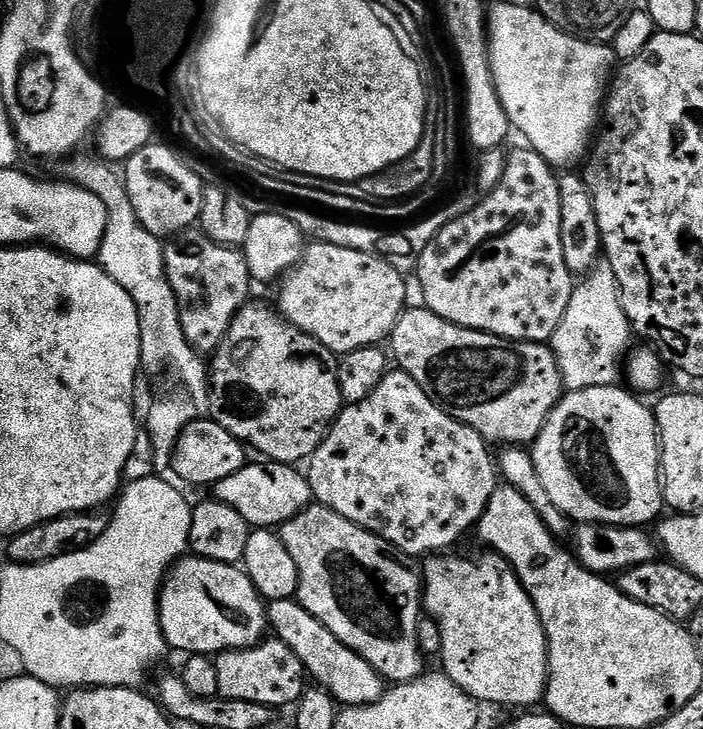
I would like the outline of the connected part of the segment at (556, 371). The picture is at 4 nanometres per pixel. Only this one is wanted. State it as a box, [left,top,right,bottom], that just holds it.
[390,307,565,446]

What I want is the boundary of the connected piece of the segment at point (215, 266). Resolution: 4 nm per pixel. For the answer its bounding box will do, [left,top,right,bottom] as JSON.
[164,227,254,354]

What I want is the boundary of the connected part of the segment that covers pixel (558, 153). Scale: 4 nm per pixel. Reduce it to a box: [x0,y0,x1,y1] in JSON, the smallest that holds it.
[486,4,618,169]

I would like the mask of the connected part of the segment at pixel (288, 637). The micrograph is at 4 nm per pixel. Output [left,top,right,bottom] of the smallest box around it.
[267,599,386,708]

